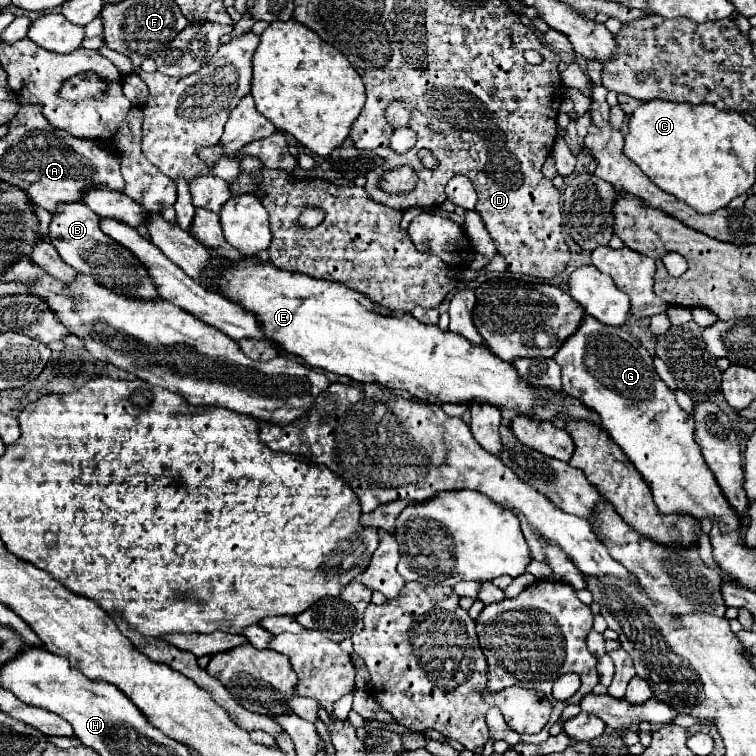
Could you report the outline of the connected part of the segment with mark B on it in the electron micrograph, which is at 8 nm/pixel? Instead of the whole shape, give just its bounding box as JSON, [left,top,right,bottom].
[49,201,159,299]

